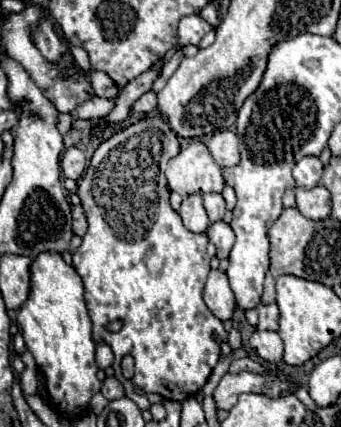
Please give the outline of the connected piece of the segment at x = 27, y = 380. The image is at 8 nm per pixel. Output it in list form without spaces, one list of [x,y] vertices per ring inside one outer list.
[[[24,351],[22,355],[20,355],[20,359],[24,361],[24,371],[18,375],[18,379],[20,379],[20,385],[22,385],[22,391],[26,393],[26,395],[34,395],[36,393],[36,387],[38,387],[38,379],[36,379],[36,361],[34,361],[34,357],[28,353],[28,351]]]

